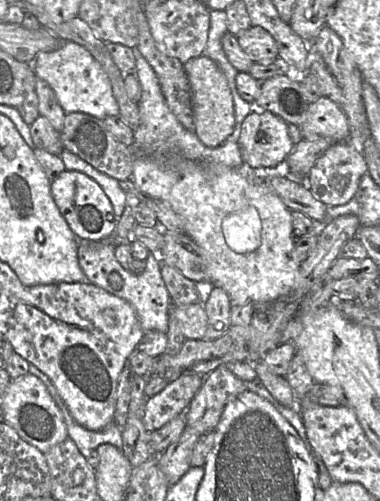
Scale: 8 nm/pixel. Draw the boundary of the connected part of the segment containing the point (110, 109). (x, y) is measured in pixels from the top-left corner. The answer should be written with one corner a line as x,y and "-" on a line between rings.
73,41
63,42
55,51
39,53
32,65
36,76
49,84
66,113
81,112
99,119
119,116
119,105
109,78
85,47

